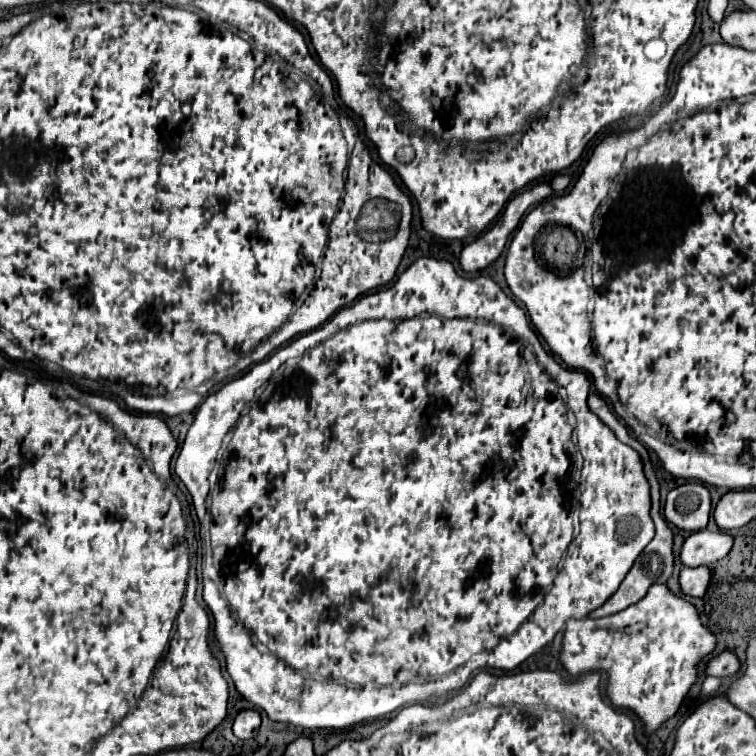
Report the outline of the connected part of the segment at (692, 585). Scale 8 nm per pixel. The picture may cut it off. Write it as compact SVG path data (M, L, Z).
M698 566L698 568L682 568L680 570L680 590L686 596L694 596L694 598L702 598L708 582L710 582L710 570L706 566Z

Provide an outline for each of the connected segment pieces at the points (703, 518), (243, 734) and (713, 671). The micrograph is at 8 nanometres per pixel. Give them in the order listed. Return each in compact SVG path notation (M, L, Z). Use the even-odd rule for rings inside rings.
M688 482L668 492L664 516L680 530L696 532L706 528L710 516L710 492L704 484Z
M242 710L238 712L238 716L234 718L232 730L238 738L248 740L256 736L256 730L260 728L260 714L256 710Z
M724 650L722 654L710 658L710 662L706 664L706 674L708 676L718 676L718 678L726 678L726 676L732 676L736 674L740 668L740 662L738 658L730 652L730 650Z

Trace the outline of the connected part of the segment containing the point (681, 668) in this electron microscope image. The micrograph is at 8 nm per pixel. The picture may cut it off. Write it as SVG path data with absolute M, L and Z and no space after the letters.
M654 584L650 586L650 590L642 600L638 600L636 604L630 604L626 610L618 614L598 618L598 620L594 618L568 620L560 662L570 672L570 676L578 676L590 670L608 672L610 676L608 696L614 702L614 706L634 710L646 724L646 732L654 732L664 720L672 718L678 712L688 688L696 680L696 664L700 662L700 658L710 654L714 646L716 646L716 638L702 626L696 608L690 602L674 596L666 586Z

